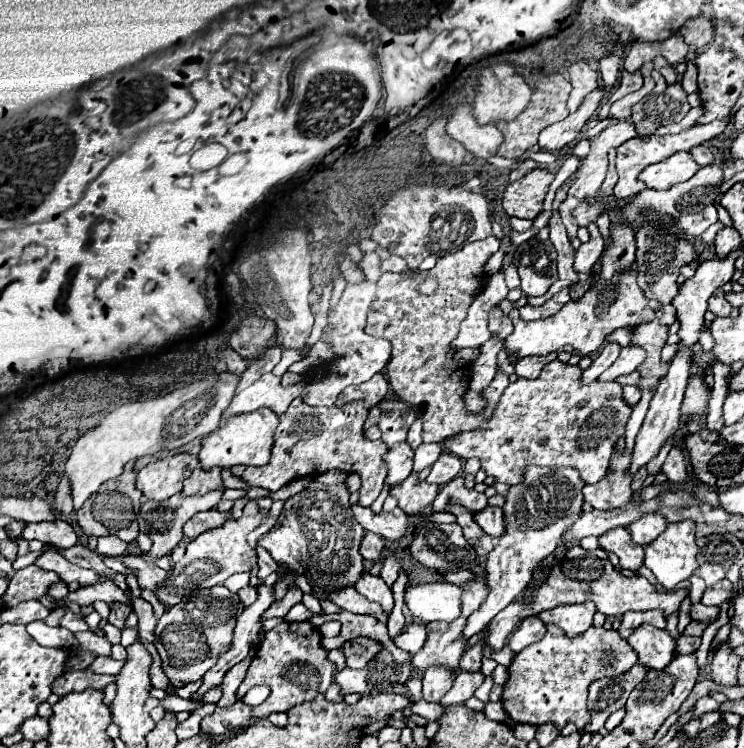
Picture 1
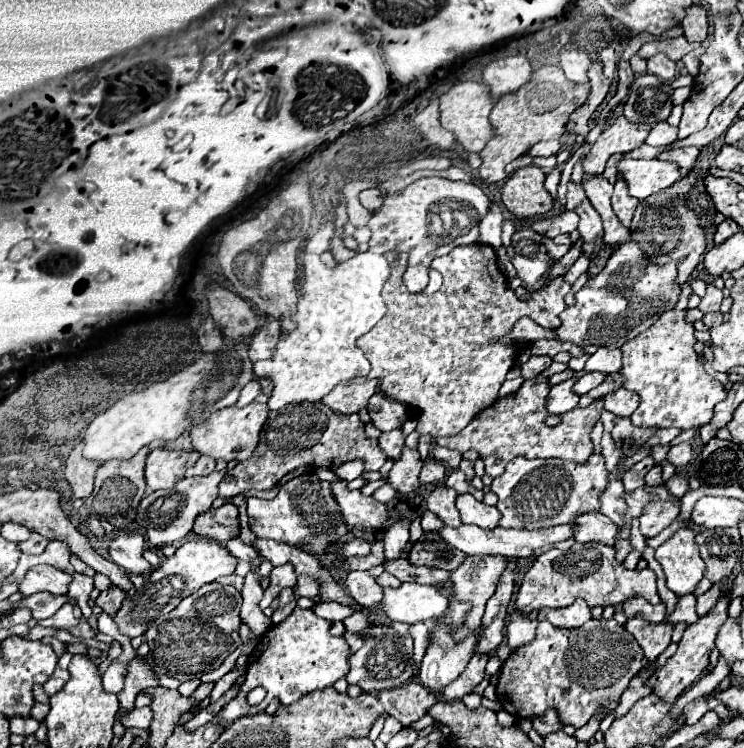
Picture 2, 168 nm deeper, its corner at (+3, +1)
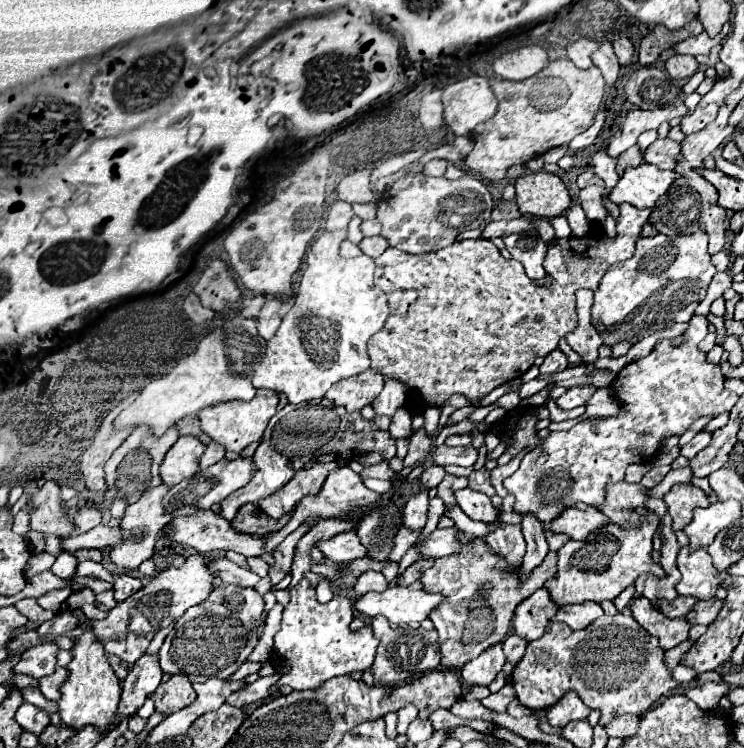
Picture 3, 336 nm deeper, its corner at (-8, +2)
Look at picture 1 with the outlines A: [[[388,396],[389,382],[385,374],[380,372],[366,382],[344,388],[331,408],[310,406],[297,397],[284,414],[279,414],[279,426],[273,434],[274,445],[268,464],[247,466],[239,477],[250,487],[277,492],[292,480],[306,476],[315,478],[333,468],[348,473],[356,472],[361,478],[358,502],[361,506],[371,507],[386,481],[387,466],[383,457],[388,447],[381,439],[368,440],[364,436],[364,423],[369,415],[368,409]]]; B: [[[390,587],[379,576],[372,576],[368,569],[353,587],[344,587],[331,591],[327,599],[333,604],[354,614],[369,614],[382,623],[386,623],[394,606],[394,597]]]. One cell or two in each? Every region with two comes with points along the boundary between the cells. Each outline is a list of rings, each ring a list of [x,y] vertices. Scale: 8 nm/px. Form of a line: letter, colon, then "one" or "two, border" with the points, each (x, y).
A: two, border (334, 405), (341, 406), (344, 403), (358, 400), (367, 409)
B: two, border (353, 586), (361, 595), (375, 601), (387, 615)

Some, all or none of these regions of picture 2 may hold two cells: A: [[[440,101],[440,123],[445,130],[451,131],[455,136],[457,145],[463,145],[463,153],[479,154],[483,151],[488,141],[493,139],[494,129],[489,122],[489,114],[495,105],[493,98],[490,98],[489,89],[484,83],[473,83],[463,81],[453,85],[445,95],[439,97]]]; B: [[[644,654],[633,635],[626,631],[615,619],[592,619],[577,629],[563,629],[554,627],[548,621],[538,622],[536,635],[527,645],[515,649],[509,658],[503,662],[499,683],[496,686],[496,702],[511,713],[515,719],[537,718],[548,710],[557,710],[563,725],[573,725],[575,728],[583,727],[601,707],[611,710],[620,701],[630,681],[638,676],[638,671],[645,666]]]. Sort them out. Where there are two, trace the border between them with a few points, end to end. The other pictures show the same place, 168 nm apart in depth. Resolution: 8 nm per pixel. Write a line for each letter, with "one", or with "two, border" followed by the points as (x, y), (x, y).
A: one
B: one

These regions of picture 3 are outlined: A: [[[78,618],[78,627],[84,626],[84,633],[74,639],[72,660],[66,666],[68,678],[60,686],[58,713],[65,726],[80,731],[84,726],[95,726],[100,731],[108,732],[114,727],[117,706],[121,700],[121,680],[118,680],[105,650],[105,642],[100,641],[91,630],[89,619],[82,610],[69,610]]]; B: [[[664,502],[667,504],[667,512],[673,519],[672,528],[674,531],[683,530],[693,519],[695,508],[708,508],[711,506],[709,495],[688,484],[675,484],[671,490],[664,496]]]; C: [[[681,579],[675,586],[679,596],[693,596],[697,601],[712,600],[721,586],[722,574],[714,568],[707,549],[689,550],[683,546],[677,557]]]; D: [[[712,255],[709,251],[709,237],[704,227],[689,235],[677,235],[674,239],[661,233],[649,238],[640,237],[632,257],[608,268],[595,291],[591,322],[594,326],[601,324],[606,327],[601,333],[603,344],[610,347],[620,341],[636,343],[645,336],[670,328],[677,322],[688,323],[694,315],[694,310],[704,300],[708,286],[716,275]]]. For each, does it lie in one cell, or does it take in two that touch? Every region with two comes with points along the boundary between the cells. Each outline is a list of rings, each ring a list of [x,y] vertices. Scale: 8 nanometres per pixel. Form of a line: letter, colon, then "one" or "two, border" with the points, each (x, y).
A: one
B: one
C: one
D: one

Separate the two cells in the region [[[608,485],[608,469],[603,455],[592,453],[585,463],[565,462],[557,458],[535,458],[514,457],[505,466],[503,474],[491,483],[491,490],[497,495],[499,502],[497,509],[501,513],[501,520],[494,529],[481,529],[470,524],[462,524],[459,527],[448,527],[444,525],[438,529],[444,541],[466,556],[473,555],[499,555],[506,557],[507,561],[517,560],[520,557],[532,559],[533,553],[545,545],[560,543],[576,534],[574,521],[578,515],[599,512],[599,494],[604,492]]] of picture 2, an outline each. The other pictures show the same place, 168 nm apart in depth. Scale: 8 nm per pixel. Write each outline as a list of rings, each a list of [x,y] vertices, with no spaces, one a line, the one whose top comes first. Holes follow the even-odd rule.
[[[592,453],[585,463],[565,462],[557,458],[535,458],[514,457],[505,466],[503,474],[491,483],[491,490],[497,495],[499,502],[497,509],[501,513],[498,526],[504,528],[546,528],[566,523],[574,523],[578,515],[599,512],[599,494],[604,492],[608,485],[608,469],[603,455]]]
[[[566,523],[546,528],[504,528],[497,526],[494,529],[481,529],[470,524],[462,524],[459,527],[448,527],[444,525],[438,529],[444,541],[466,556],[473,555],[499,555],[506,557],[507,561],[517,560],[520,557],[532,559],[533,553],[545,545],[560,543],[576,534],[576,524]]]

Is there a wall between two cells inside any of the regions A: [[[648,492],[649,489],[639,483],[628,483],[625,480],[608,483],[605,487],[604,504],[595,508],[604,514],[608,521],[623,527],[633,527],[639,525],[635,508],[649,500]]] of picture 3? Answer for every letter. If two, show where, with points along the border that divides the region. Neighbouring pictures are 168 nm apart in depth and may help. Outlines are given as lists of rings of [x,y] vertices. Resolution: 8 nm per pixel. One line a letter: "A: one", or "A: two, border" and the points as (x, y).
A: one

